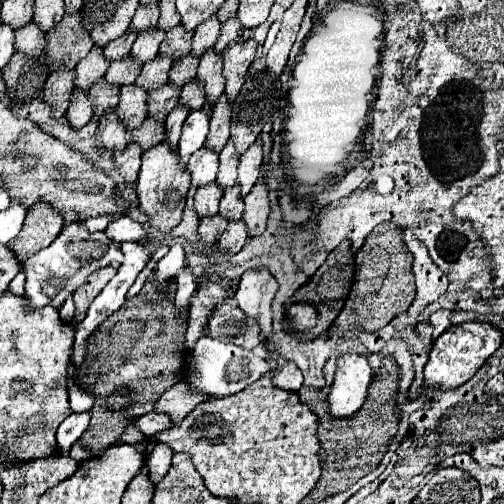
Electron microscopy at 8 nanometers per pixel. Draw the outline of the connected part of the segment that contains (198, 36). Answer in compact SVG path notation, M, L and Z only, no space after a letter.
M212 16L210 20L206 20L202 26L196 28L194 32L194 40L192 40L192 56L194 58L200 58L206 50L210 50L216 42L220 34L220 22L216 20L216 16Z

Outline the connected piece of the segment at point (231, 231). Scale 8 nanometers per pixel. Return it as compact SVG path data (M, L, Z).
M236 220L236 222L228 222L228 228L224 230L224 234L218 240L218 246L220 246L222 254L232 256L242 250L244 242L246 242L246 226L242 220Z

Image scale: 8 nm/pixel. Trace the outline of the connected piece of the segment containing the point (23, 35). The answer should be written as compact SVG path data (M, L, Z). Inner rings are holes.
M26 24L24 28L16 30L16 40L14 40L14 50L22 52L30 58L38 58L44 48L44 34L36 24Z

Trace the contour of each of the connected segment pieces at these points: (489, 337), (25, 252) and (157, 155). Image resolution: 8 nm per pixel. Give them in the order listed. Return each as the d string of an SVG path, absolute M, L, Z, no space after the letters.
M464 322L450 326L438 340L434 340L428 362L424 366L424 388L454 390L468 382L478 368L496 352L500 346L500 330L484 322Z
M36 204L32 210L28 210L20 234L8 244L16 260L22 264L48 246L60 234L62 222L64 220L60 214L56 214L48 204Z
M166 142L142 154L142 168L136 182L136 194L138 194L138 208L148 216L148 226L152 230L168 232L174 226L178 226L186 204L188 188L190 188L190 174L186 172L184 164L178 162L176 152L172 152Z

